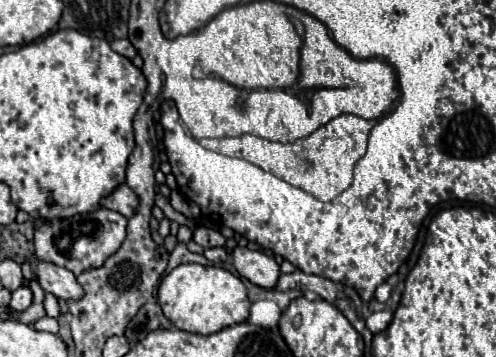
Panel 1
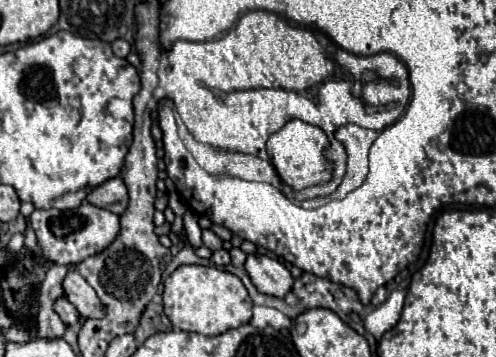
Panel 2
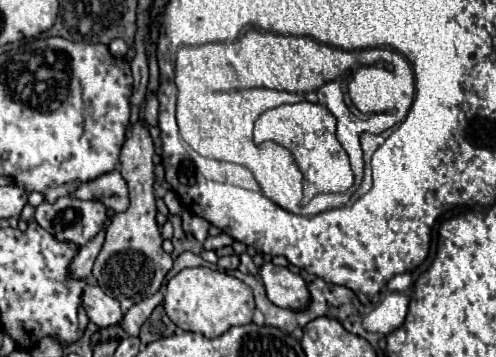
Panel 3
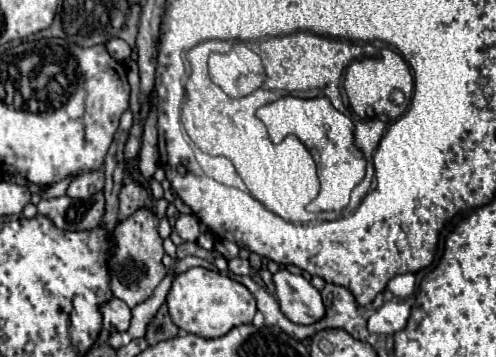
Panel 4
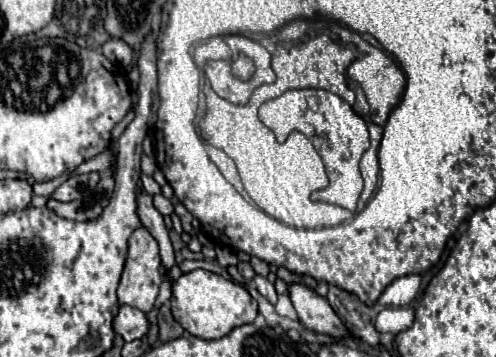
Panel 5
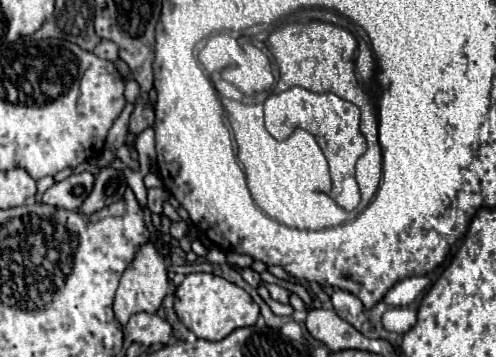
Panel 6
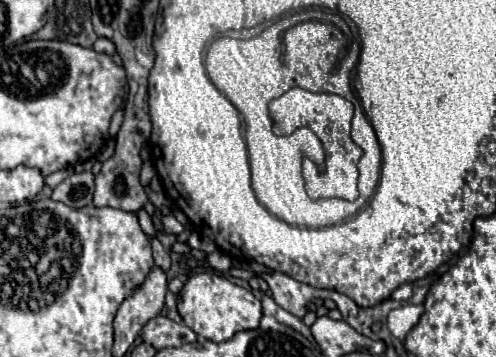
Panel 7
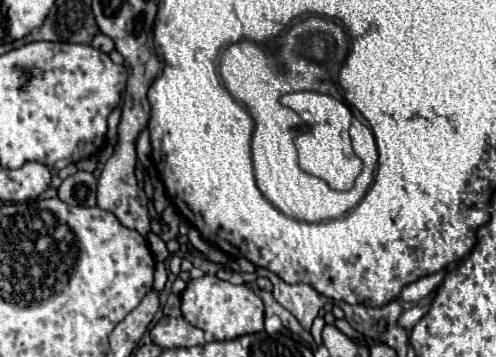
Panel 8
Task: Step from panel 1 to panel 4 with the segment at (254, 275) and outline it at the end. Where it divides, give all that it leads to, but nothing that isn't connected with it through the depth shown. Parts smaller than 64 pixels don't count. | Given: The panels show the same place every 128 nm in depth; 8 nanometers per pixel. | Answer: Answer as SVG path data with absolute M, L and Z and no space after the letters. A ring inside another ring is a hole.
M280 270L274 274L280 310L294 324L314 324L326 316L320 292L304 276Z

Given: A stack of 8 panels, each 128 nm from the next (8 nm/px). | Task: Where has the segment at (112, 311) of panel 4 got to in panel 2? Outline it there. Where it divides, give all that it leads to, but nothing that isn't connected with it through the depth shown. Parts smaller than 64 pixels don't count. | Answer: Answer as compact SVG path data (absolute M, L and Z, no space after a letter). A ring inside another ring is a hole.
M74 270L64 278L64 296L78 308L82 318L102 318L106 308L98 298L96 290Z

